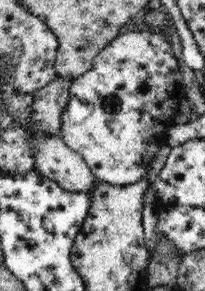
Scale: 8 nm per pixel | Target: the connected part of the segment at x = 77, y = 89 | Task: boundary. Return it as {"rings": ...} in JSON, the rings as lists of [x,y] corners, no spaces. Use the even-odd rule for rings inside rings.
{"rings":[[[147,29],[119,34],[94,57],[92,69],[69,84],[69,99],[61,117],[59,135],[87,162],[100,182],[133,185],[146,177],[150,161],[165,142],[175,110],[186,97],[183,80],[171,44],[162,33]]]}

